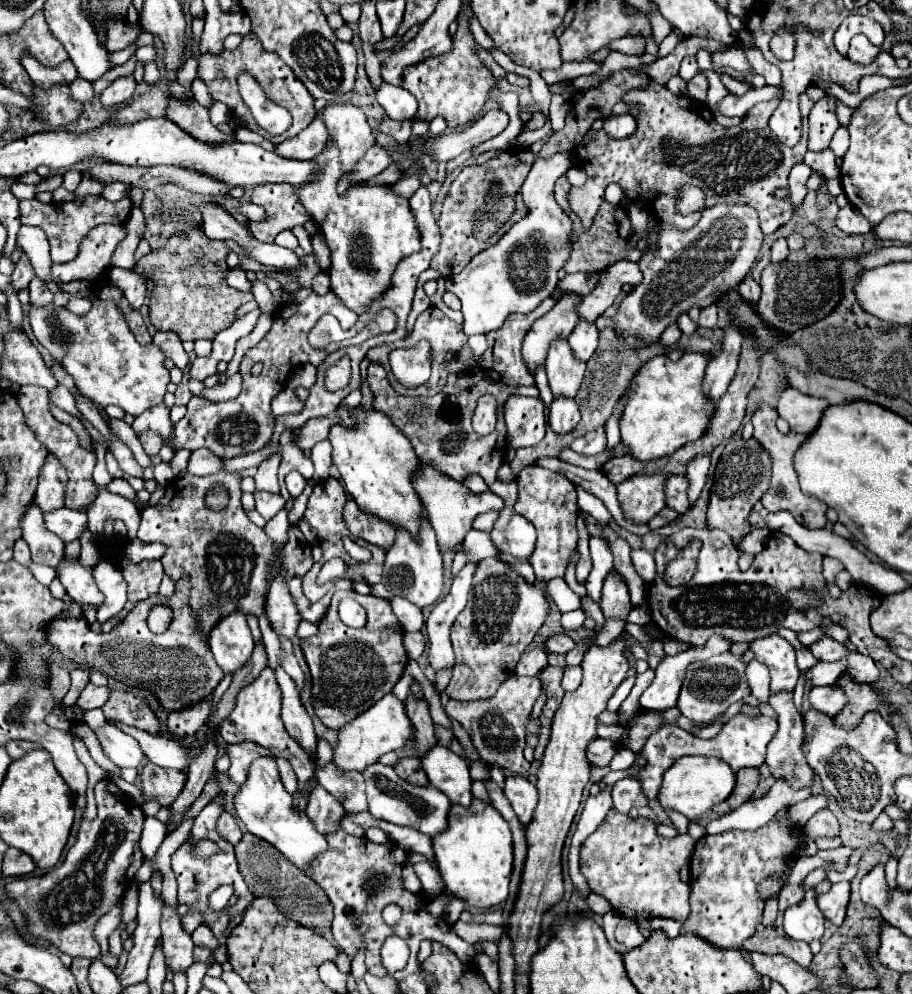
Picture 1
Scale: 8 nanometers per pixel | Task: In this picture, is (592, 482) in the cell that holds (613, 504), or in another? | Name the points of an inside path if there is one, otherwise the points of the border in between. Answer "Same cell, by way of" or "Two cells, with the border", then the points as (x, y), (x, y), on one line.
Same cell, by way of (602, 493)

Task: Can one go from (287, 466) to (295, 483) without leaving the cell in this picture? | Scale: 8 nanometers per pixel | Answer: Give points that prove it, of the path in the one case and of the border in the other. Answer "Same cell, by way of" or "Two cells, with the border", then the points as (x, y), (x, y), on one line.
Two cells, with the border (292, 498), (285, 483), (287, 475), (289, 473), (292, 473), (293, 471), (298, 471), (304, 477)

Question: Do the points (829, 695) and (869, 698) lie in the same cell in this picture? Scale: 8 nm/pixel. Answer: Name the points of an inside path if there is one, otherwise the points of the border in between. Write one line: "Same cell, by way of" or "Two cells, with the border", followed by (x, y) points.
Two cells, with the border (835, 716), (838, 715), (847, 706), (848, 703), (847, 696), (844, 694), (844, 691), (840, 688), (840, 686), (836, 684), (836, 682)

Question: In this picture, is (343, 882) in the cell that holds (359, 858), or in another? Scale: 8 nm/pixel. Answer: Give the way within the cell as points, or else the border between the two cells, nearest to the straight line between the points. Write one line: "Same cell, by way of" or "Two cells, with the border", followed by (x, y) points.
Same cell, by way of (356, 873)

